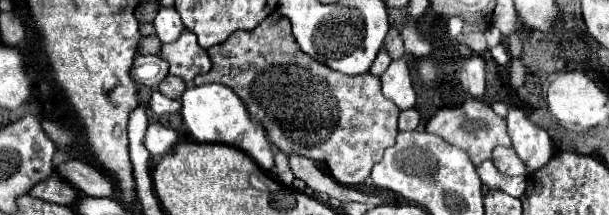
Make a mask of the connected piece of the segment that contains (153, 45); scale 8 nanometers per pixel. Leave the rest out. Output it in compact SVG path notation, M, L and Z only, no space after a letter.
M155 34L141 38L141 42L139 42L139 54L159 54L159 50L161 50L161 42L157 40Z

